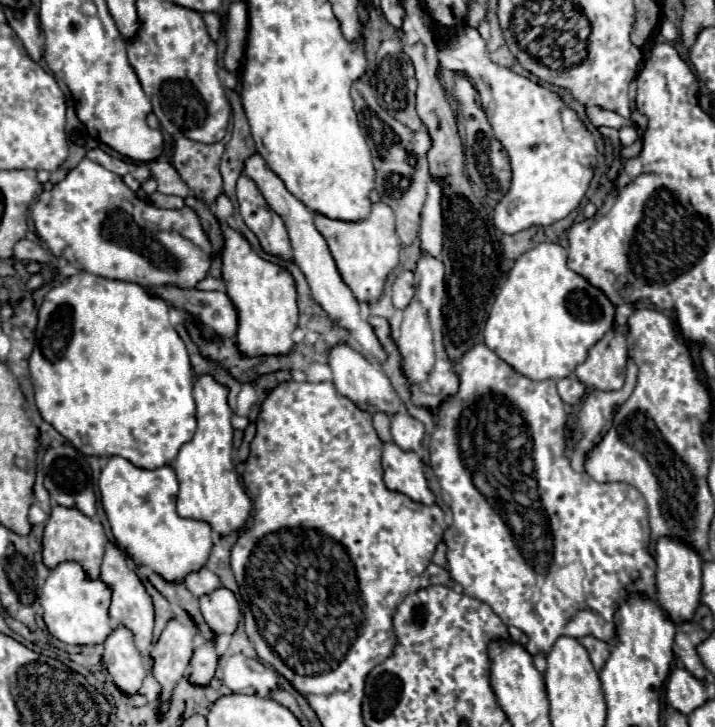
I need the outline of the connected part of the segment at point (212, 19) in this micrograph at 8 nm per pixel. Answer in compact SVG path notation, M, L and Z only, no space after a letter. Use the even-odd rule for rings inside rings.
M205 12L203 14L203 20L205 20L205 26L207 26L207 32L213 40L219 38L219 32L221 32L221 20L215 12Z

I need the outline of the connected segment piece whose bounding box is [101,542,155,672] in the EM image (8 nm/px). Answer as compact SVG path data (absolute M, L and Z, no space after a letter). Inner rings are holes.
M109 542L105 548L105 556L103 556L103 564L101 564L101 580L107 582L113 590L113 598L111 598L111 608L109 608L109 616L115 624L121 624L125 628L129 628L135 636L135 646L143 656L145 668L147 672L153 670L153 658L149 656L149 648L151 648L151 640L153 640L153 622L155 622L155 612L153 612L153 600L149 600L149 594L145 592L145 586L141 582L141 578L137 576L137 572L133 568L129 568L127 564L127 552L117 546L115 542Z

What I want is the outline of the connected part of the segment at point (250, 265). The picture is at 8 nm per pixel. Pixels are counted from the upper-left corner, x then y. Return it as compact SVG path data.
M223 194L217 198L215 202L215 218L221 224L223 230L223 282L227 284L227 294L233 300L237 312L239 312L239 330L237 330L237 344L239 348L247 354L247 356L261 356L261 354L287 354L293 346L291 340L291 332L297 326L297 288L295 288L295 280L291 276L291 272L275 262L269 262L265 258L261 258L251 244L245 240L245 236L237 230L233 230L227 224L227 218L233 214L233 206L229 202L229 198Z

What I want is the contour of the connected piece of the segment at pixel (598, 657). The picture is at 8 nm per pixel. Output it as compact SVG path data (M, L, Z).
M583 636L583 638L579 638L579 642L587 648L595 670L601 670L601 666L603 666L605 660L609 658L609 646L607 646L607 642L597 640L595 636Z

